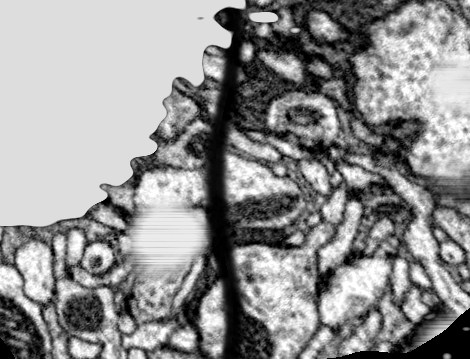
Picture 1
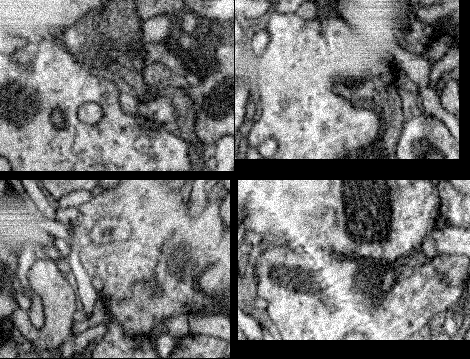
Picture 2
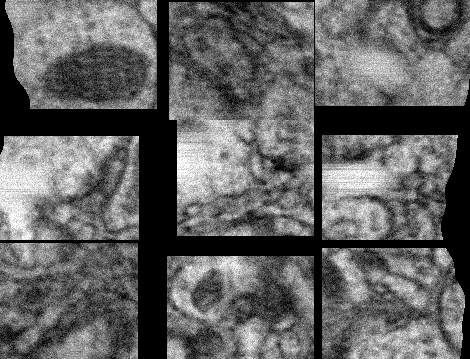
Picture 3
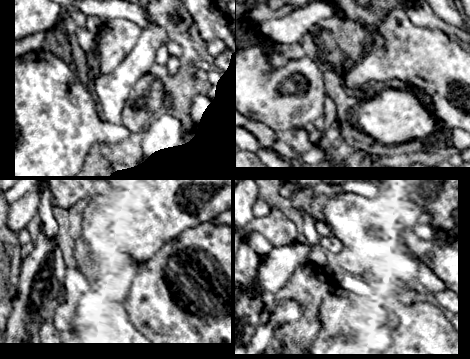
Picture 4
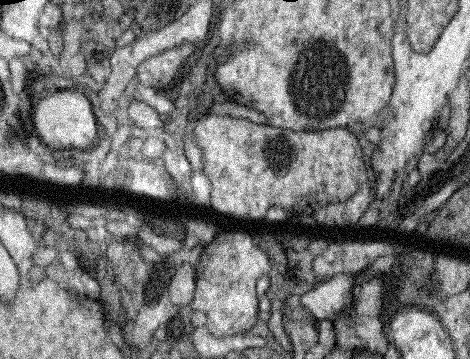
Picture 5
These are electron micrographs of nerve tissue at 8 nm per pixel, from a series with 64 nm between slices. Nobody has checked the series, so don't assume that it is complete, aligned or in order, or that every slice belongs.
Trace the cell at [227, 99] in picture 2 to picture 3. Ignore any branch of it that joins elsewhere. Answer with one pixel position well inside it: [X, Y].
[338, 281]

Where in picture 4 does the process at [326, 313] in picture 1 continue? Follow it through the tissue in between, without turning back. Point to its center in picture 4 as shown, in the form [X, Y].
[111, 90]

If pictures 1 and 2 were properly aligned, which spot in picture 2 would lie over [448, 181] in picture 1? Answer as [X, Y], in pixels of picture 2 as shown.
[345, 17]

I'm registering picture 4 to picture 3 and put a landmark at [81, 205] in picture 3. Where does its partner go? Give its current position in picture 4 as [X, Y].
[65, 50]

